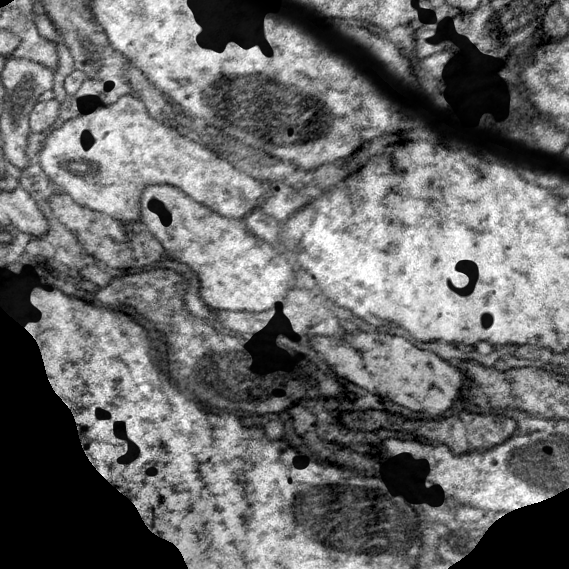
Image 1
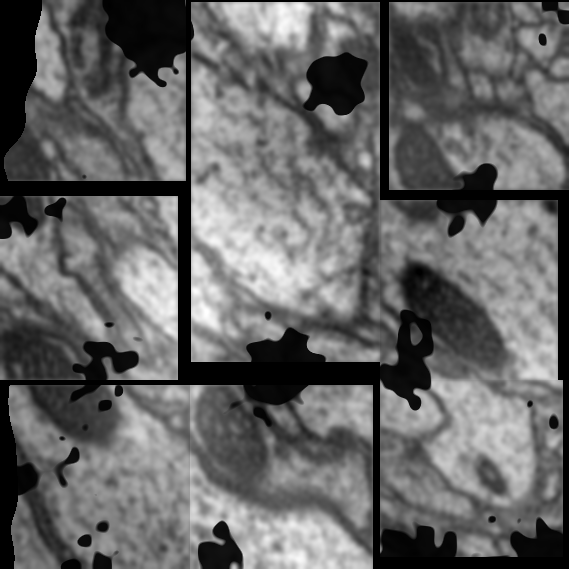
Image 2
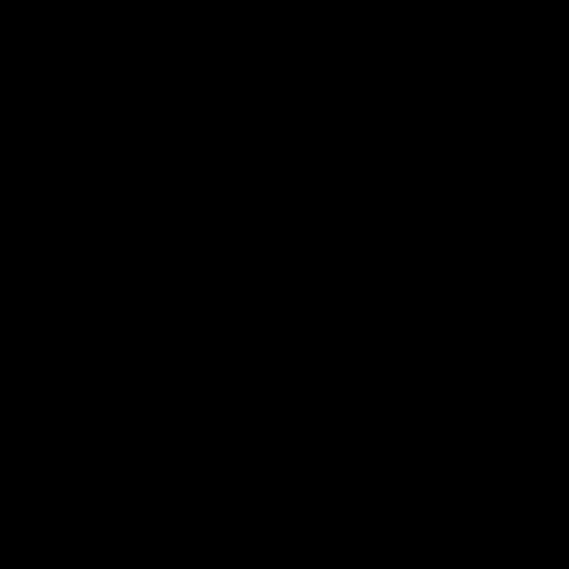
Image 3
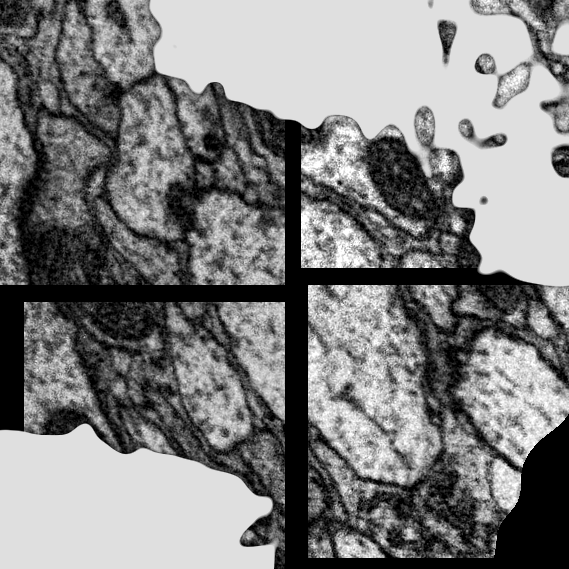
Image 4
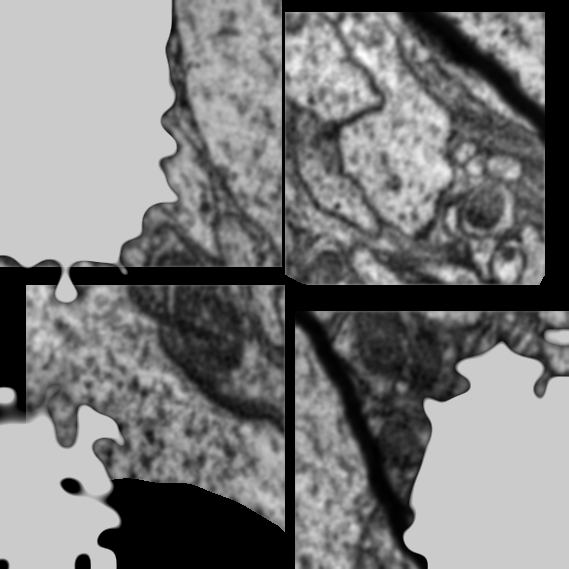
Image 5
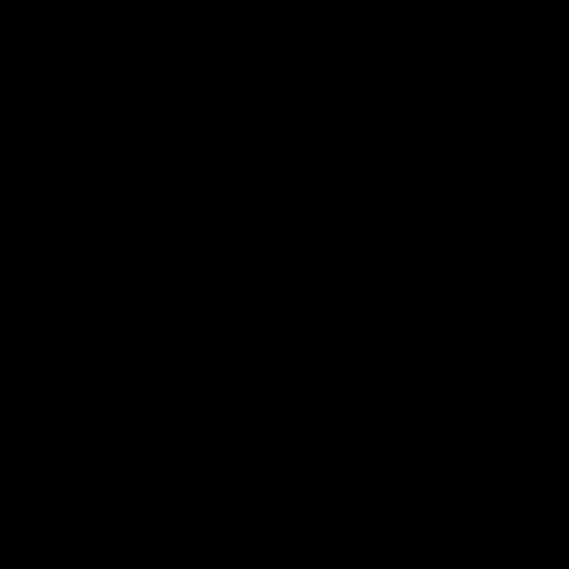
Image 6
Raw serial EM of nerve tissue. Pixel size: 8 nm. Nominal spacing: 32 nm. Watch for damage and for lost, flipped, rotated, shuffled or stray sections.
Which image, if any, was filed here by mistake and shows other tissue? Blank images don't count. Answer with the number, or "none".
none

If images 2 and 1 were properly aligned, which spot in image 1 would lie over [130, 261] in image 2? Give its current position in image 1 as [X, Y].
[437, 387]

